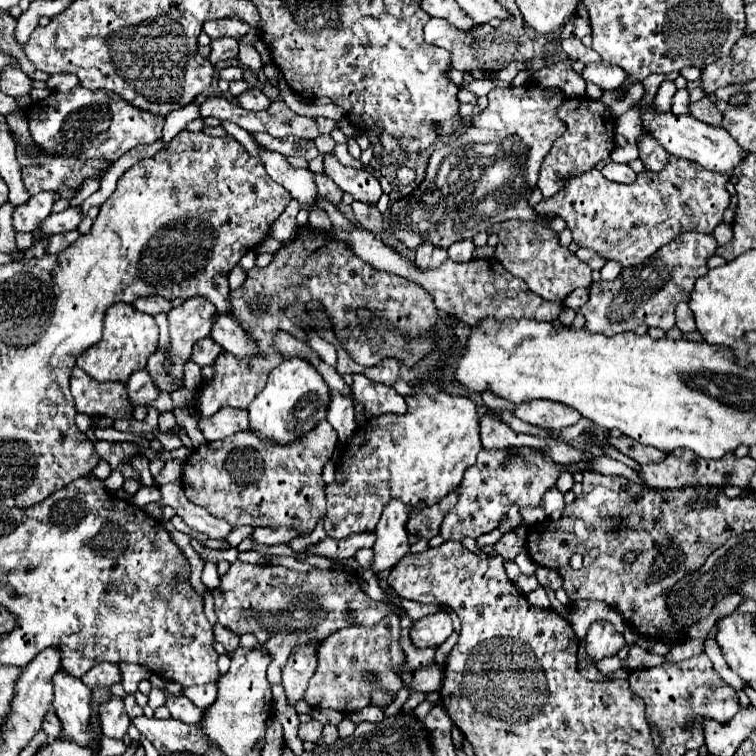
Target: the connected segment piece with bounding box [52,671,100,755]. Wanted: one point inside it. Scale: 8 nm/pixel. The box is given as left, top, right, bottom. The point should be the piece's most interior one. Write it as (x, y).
(72, 704)

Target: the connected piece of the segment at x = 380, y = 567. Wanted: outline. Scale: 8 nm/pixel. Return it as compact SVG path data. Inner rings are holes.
M390 501L382 511L380 523L376 527L376 541L374 541L374 559L372 571L378 575L380 571L392 569L402 557L410 553L408 533L406 533L406 519L408 509L402 501Z

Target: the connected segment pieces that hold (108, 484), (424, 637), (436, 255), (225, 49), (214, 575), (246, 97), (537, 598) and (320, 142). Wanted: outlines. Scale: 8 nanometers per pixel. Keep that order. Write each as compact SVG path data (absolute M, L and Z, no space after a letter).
M116 469L110 473L108 479L104 479L104 487L106 487L106 491L110 491L110 493L120 491L120 489L122 489L122 483L124 483L124 477L122 477L120 471L116 471Z
M434 613L414 623L410 639L414 647L438 647L452 635L452 619L446 613Z
M424 241L418 249L416 249L416 263L420 269L430 269L430 267L438 267L442 261L448 259L446 249L438 249L434 247L430 241Z
M222 37L218 41L212 41L212 53L210 53L210 61L218 63L218 61L228 61L234 59L238 55L238 41Z
M208 561L206 565L204 565L204 571L202 571L202 583L208 587L208 589L218 589L218 585L220 585L220 579L218 579L218 571L216 571L216 563L212 563L212 561Z
M252 89L252 91L242 93L238 97L238 101L246 111L264 111L270 107L270 99L260 89Z
M542 586L538 587L537 589L535 589L532 592L530 592L526 596L526 598L532 605L534 605L538 608L541 608L541 609L550 609L551 608L551 603L548 598L548 595Z
M321 134L313 140L321 155L333 153L336 145L330 134Z

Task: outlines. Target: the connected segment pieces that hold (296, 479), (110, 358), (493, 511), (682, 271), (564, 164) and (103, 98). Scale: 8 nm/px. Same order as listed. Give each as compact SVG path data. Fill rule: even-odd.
M320 421L314 431L310 431L302 441L294 441L294 445L262 445L258 437L250 431L240 431L222 441L204 443L186 459L186 467L182 467L182 487L194 505L204 507L218 519L228 521L230 525L252 525L252 527L278 527L278 525L294 525L294 529L302 529L310 533L318 519L326 513L326 497L324 497L324 481L322 467L332 457L336 447L336 433L328 421Z
M116 303L106 311L102 339L84 351L78 357L76 365L98 383L106 383L106 381L126 383L134 371L146 367L146 361L156 351L156 347L158 347L156 321L146 313L138 313L130 303Z
M508 447L500 451L478 453L478 463L466 469L464 479L458 487L458 503L446 513L440 535L444 541L462 541L464 537L478 539L484 533L494 531L502 517L508 513L510 505L522 507L542 507L544 493L552 489L562 471L568 473L584 473L588 469L588 461L578 461L572 465L556 465L552 463L544 451L532 447Z
M684 233L682 237L676 237L670 245L658 249L642 265L622 269L620 275L614 281L592 283L590 299L586 303L586 329L606 333L606 335L616 335L616 333L622 333L622 331L634 331L638 325L660 327L662 331L672 329L674 327L674 309L676 309L678 301L688 301L690 299L690 293L694 289L696 279L708 273L706 261L716 253L716 247L718 247L718 243L712 235Z
M586 97L566 99L562 103L562 109L558 109L558 117L562 117L568 129L558 141L554 141L550 153L544 157L538 177L538 189L544 197L552 197L570 177L592 169L602 159L608 159L610 151L614 149L614 121L600 101L592 101Z
M76 85L74 89L60 93L52 91L44 101L36 101L28 107L28 125L32 139L48 155L76 157L80 161L108 159L118 161L126 151L136 145L148 145L162 137L164 119L152 113L140 113L132 105L126 105L122 97L106 91L90 91Z

